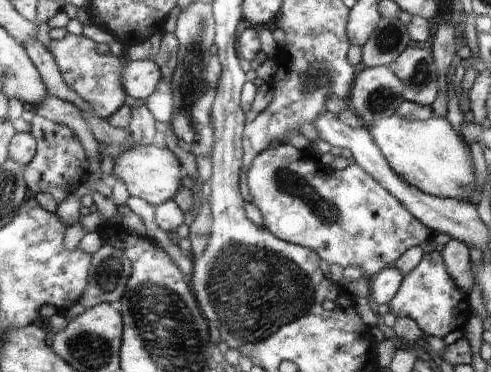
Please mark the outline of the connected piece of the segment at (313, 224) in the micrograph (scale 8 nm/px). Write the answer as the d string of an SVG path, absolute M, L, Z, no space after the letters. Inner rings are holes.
M280 144L276 148L268 147L262 151L256 159L253 159L253 164L245 171L246 180L252 195L252 203L262 212L264 222L262 227L268 229L274 236L280 237L283 241L314 249L314 252L317 252L318 256L322 257L322 260L326 260L327 266L338 264L338 266L346 268L347 266L354 265L355 267L360 267L364 275L370 280L385 269L392 267L410 248L422 245L424 242L433 238L433 232L428 226L421 224L406 209L406 206L397 200L393 193L384 189L370 174L366 173L362 167L355 163L354 160L345 169L338 170L338 168L332 168L330 163L322 164L322 155L318 156L318 152L309 150L301 151L292 147L292 145Z

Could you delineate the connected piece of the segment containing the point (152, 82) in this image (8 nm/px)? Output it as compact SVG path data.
M148 59L128 61L121 72L121 83L130 101L147 100L161 78L159 66Z

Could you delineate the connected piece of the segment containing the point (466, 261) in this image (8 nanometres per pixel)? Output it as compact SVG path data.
M452 238L441 253L446 272L452 281L469 294L474 288L475 276L470 264L469 250L464 242Z

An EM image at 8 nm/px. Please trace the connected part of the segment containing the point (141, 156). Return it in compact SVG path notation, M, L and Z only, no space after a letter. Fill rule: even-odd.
M152 144L138 145L121 152L115 158L112 176L125 184L129 196L146 200L155 208L177 194L184 174L178 158L170 150Z

